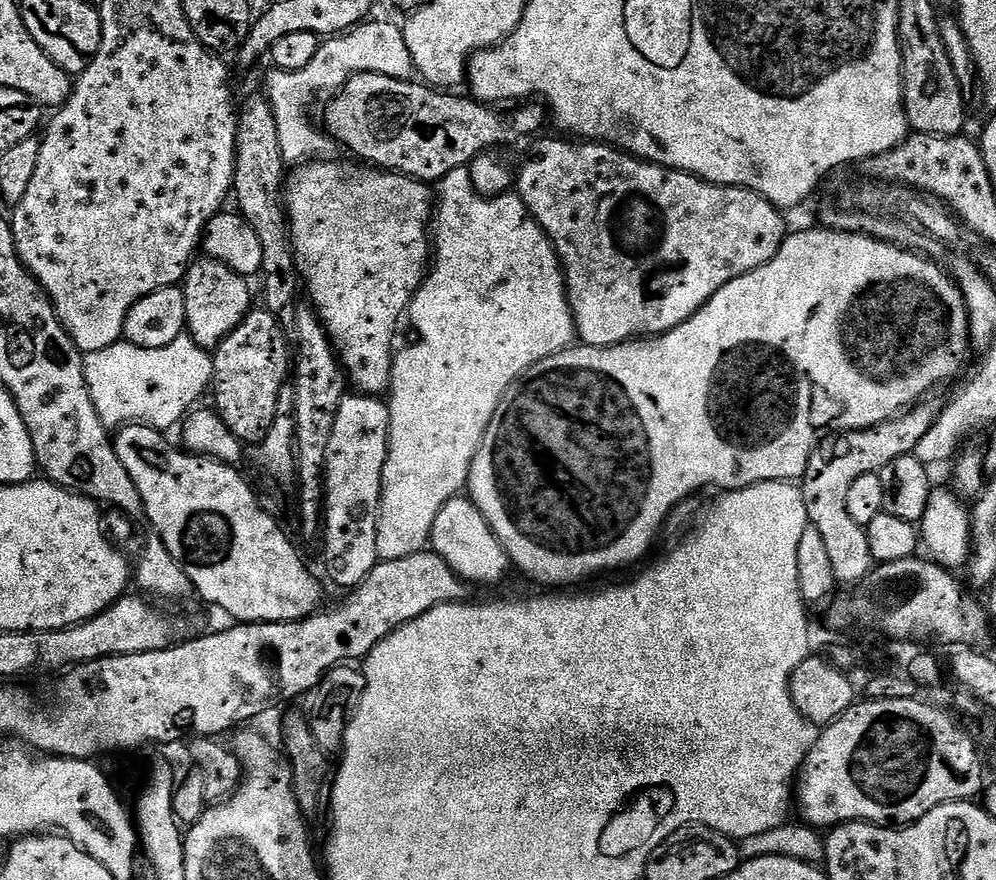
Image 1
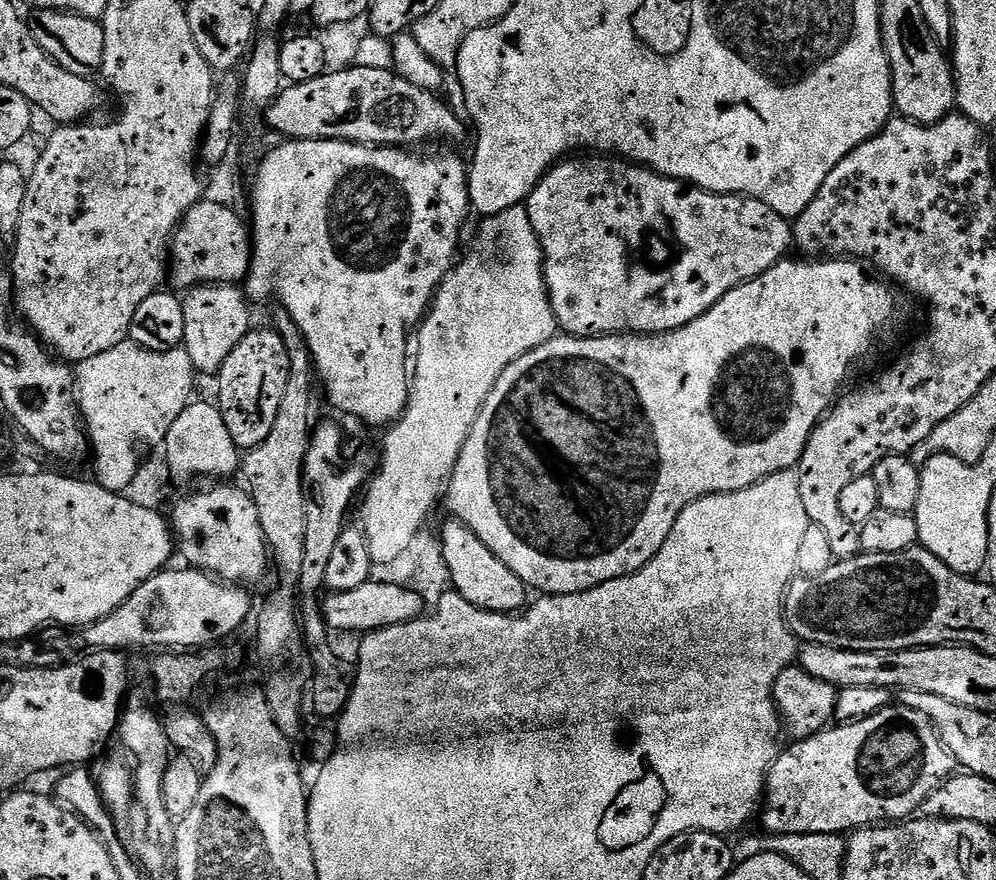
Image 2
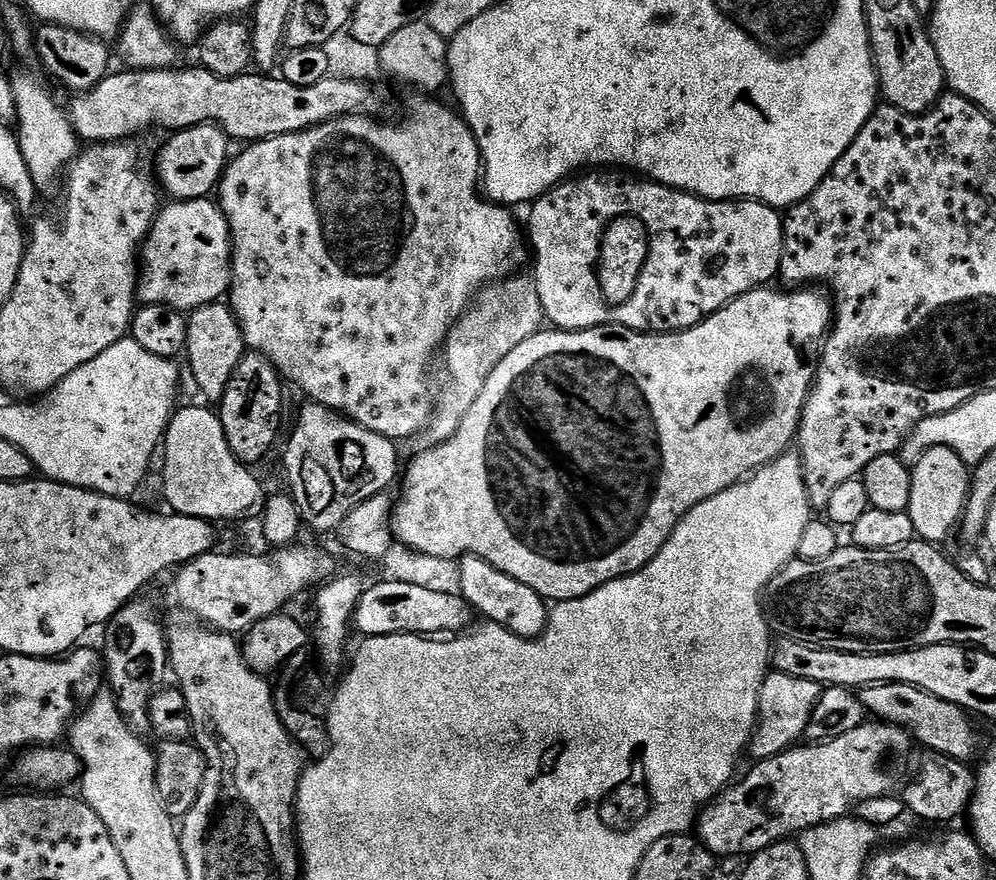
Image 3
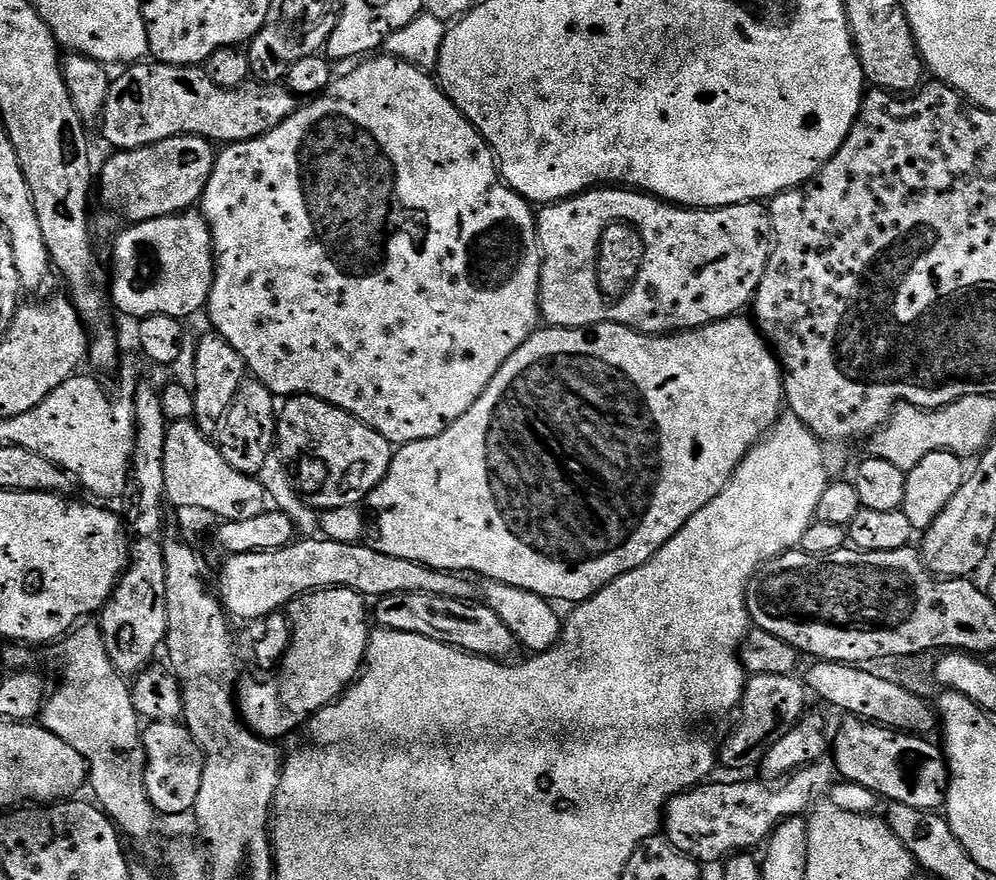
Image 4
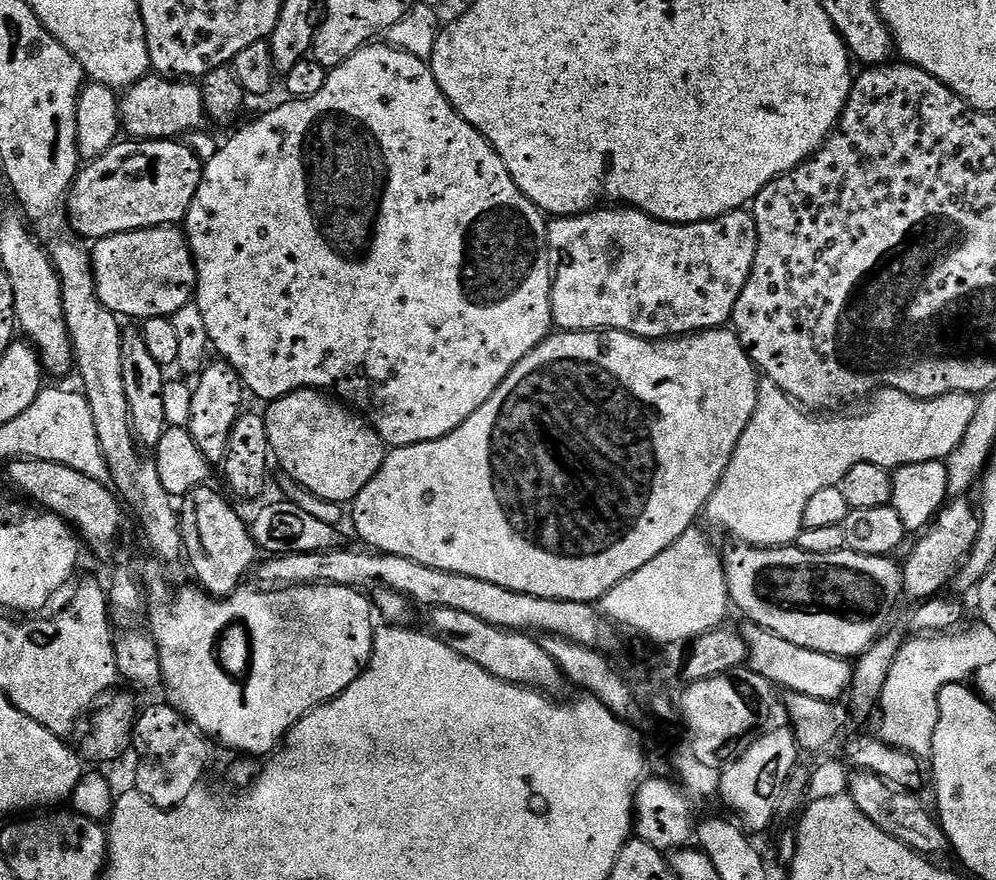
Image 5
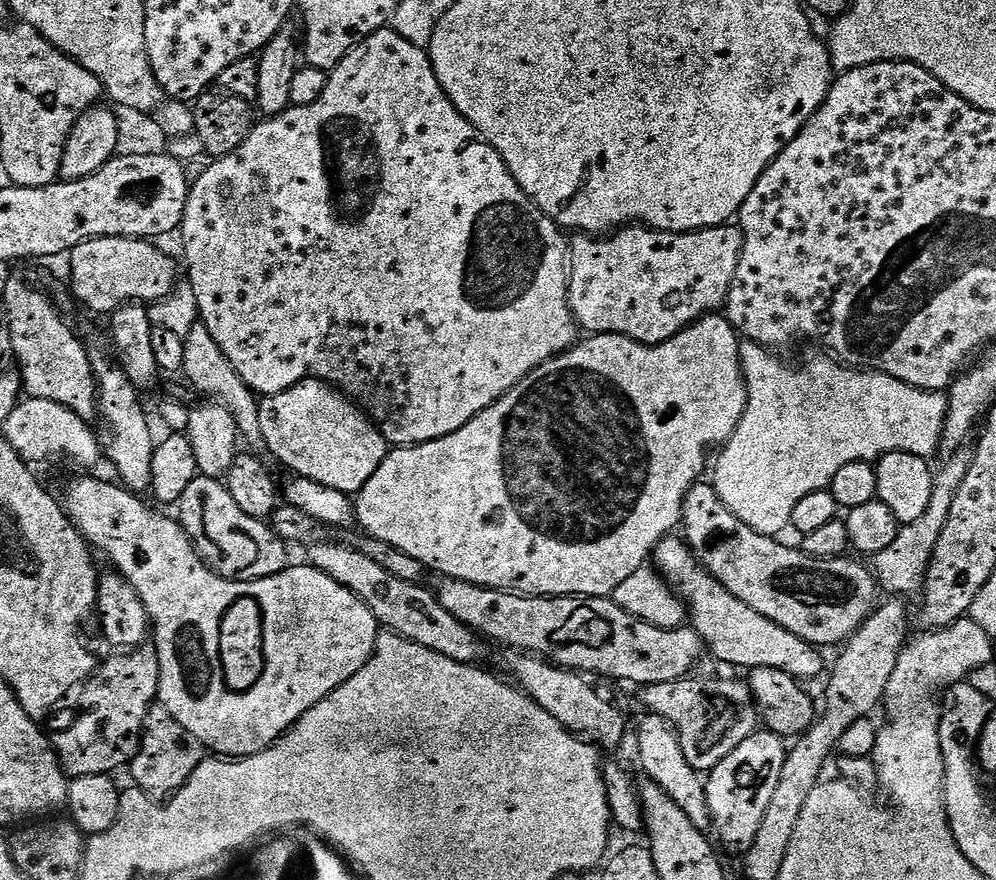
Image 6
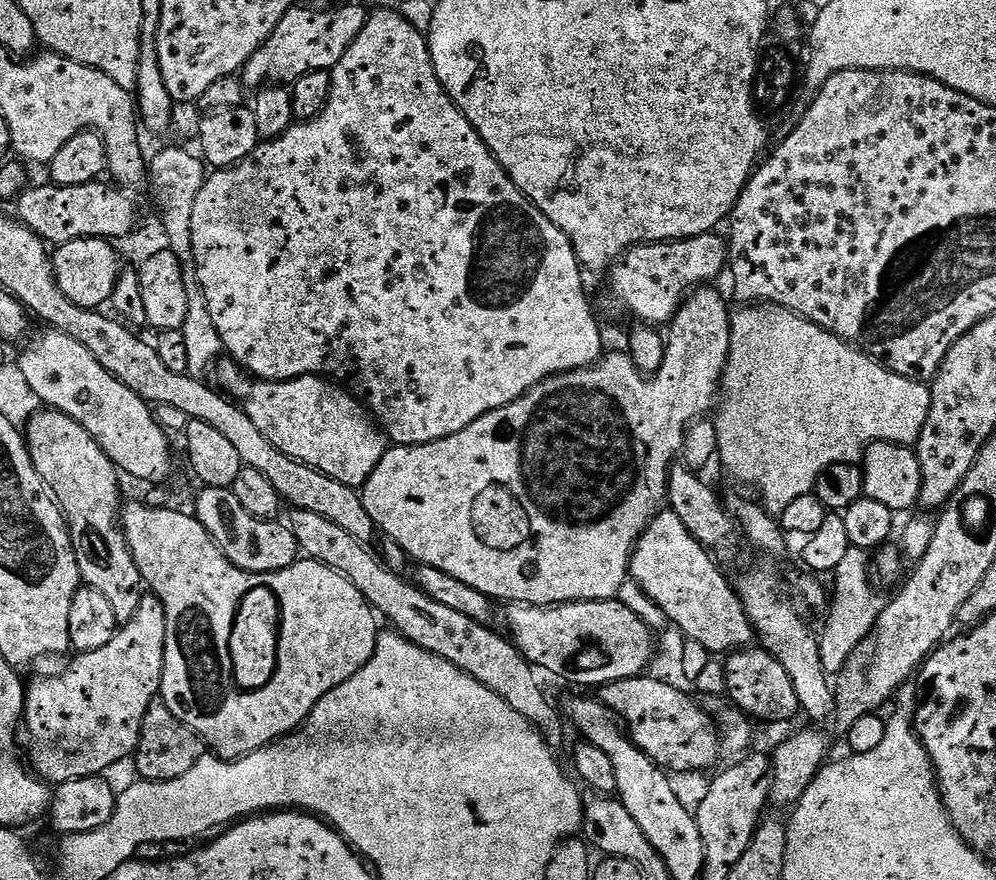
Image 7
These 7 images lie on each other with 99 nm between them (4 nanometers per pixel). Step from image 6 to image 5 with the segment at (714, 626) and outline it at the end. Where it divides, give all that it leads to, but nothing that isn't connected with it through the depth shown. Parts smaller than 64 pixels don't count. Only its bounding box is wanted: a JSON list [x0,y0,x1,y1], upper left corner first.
[742,622,853,702]

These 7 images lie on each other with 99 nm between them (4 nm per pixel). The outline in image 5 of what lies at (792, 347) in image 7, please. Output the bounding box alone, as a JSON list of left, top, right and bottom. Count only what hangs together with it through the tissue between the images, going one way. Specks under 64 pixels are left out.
[706,380,977,548]

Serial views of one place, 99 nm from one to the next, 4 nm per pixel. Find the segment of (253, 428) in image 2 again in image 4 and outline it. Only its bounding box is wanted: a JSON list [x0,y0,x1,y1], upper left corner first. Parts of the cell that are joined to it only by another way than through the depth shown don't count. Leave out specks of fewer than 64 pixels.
[218,379,278,477]

